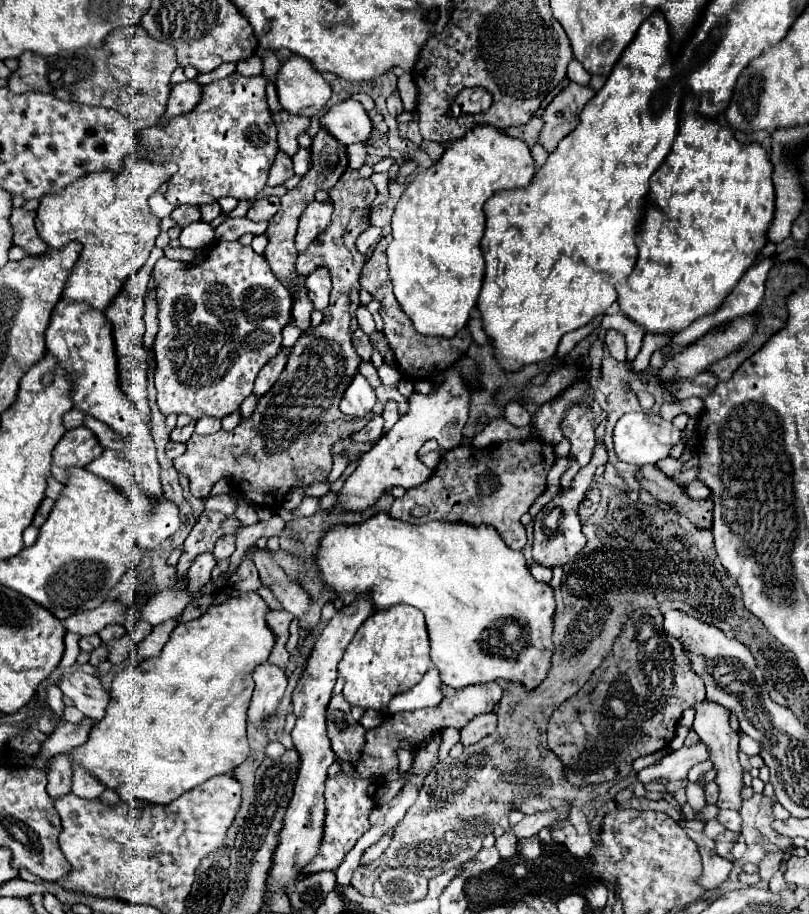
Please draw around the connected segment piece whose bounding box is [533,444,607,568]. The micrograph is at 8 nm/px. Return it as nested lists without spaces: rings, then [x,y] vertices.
[[[597,444],[595,446],[595,452],[593,452],[593,460],[579,470],[579,474],[575,476],[573,480],[573,486],[569,490],[563,490],[557,498],[553,498],[549,504],[545,504],[545,508],[533,518],[533,560],[541,566],[547,566],[547,568],[555,568],[555,566],[565,566],[569,564],[575,556],[579,556],[585,548],[585,534],[581,532],[581,520],[577,516],[577,508],[579,504],[583,502],[585,498],[585,492],[591,488],[593,484],[593,474],[595,474],[595,468],[599,464],[605,464],[607,462],[607,452],[605,452],[605,446],[603,444]]]

